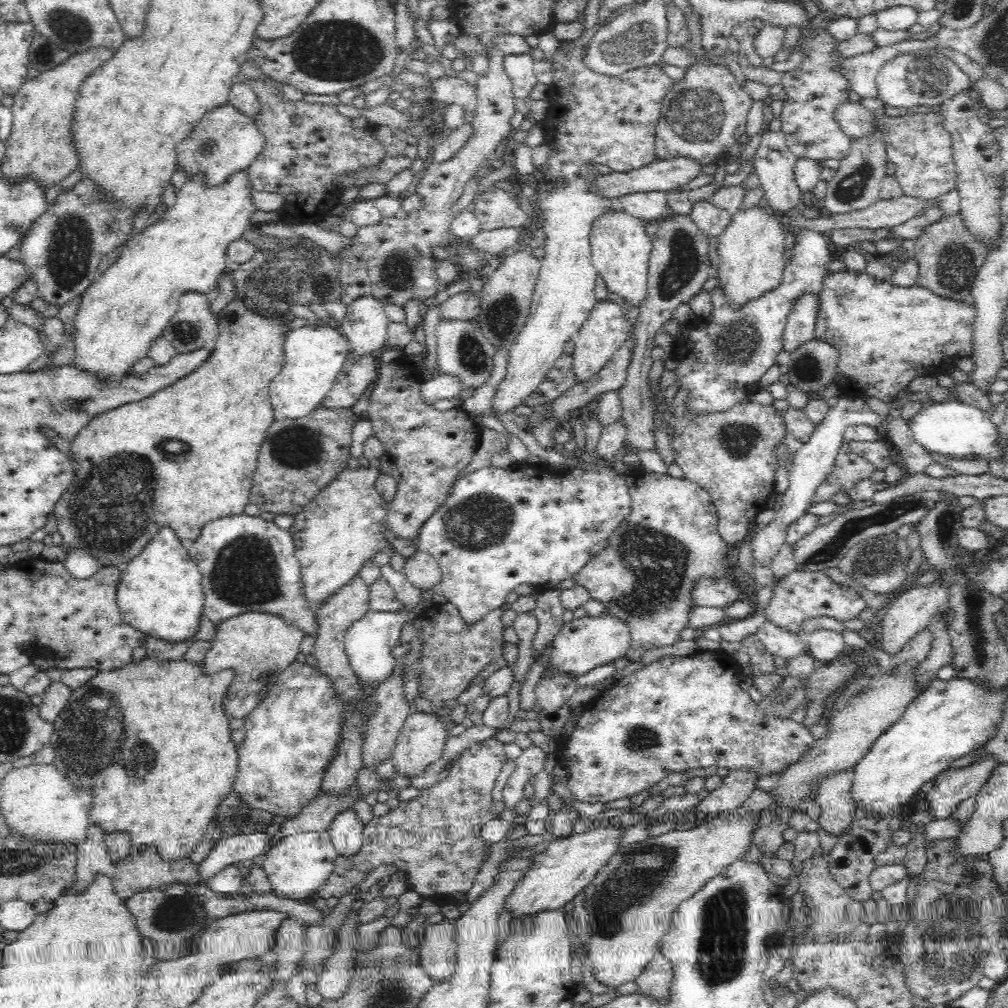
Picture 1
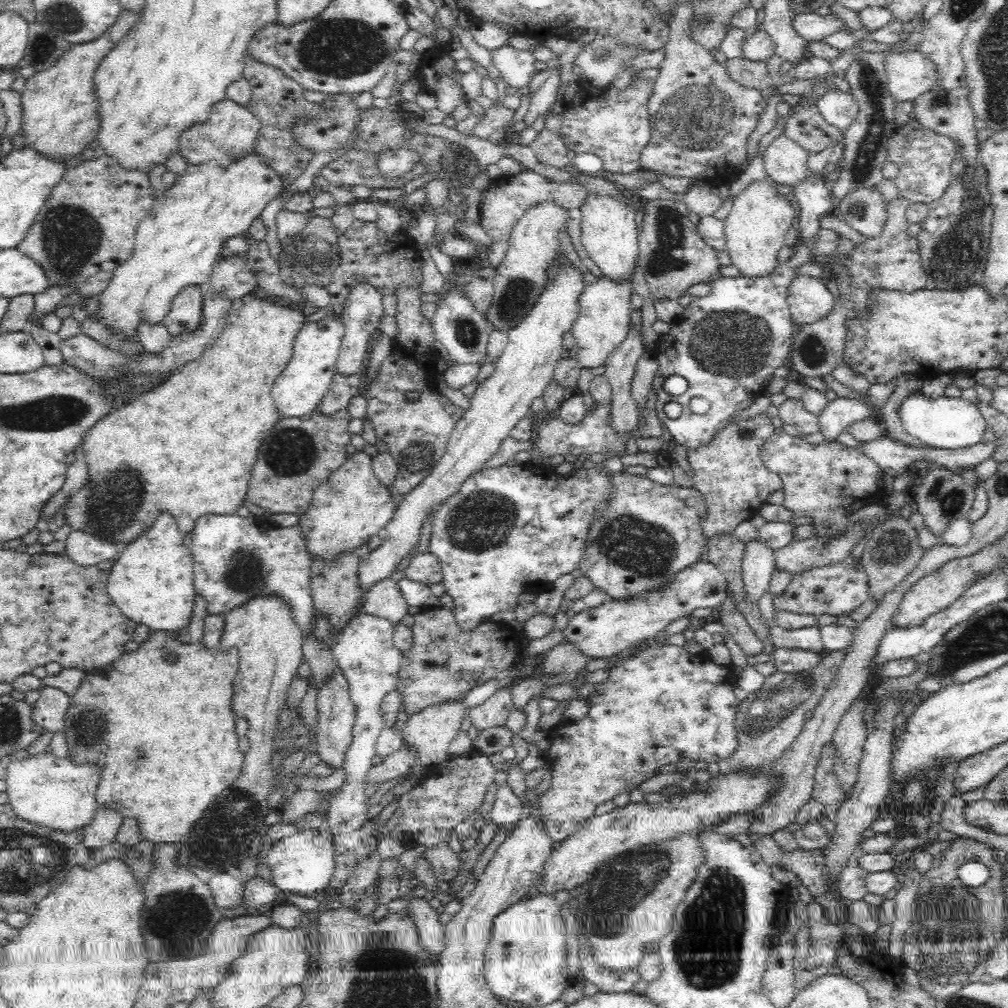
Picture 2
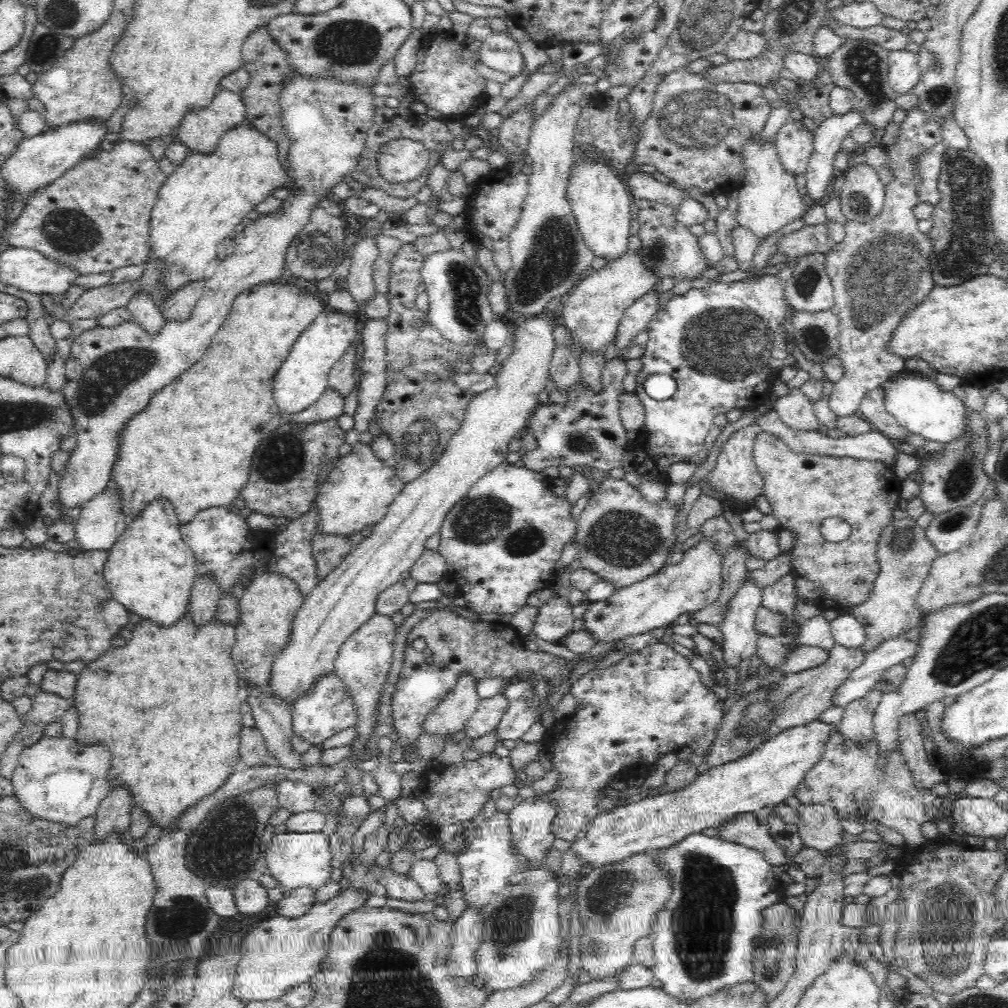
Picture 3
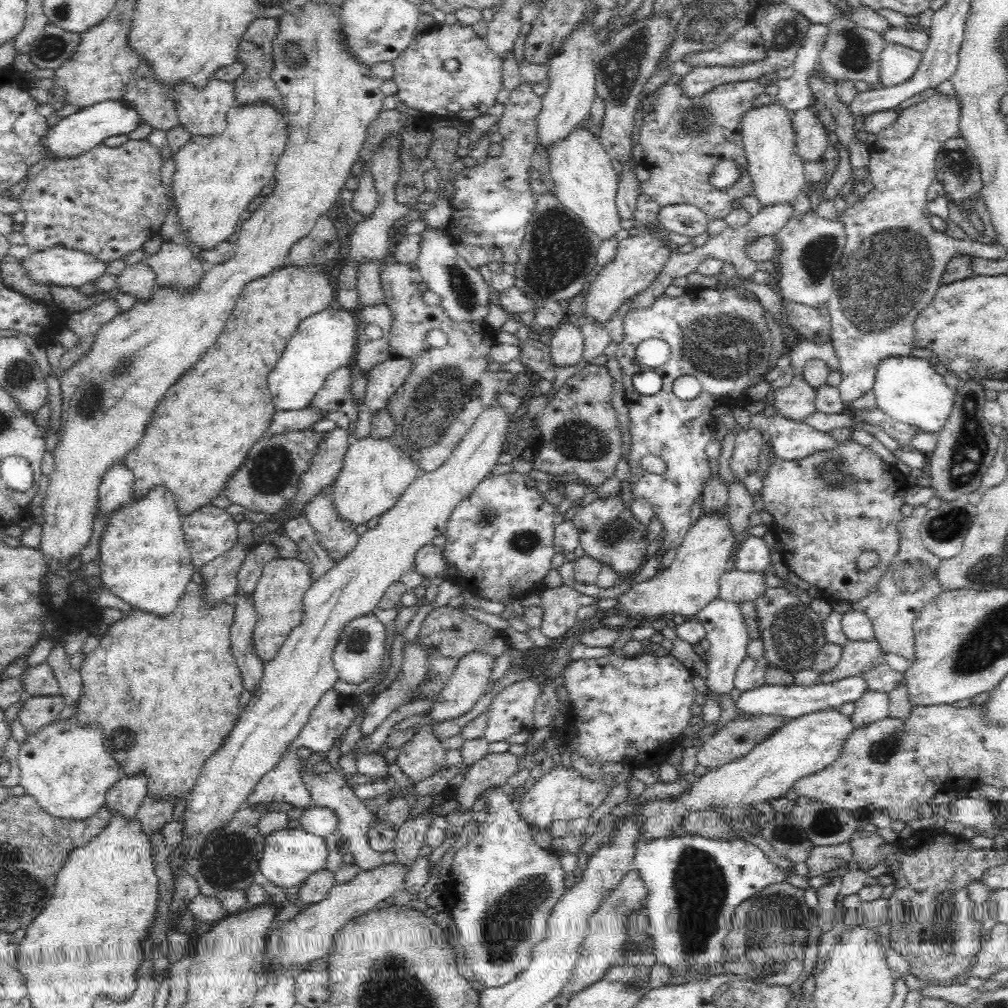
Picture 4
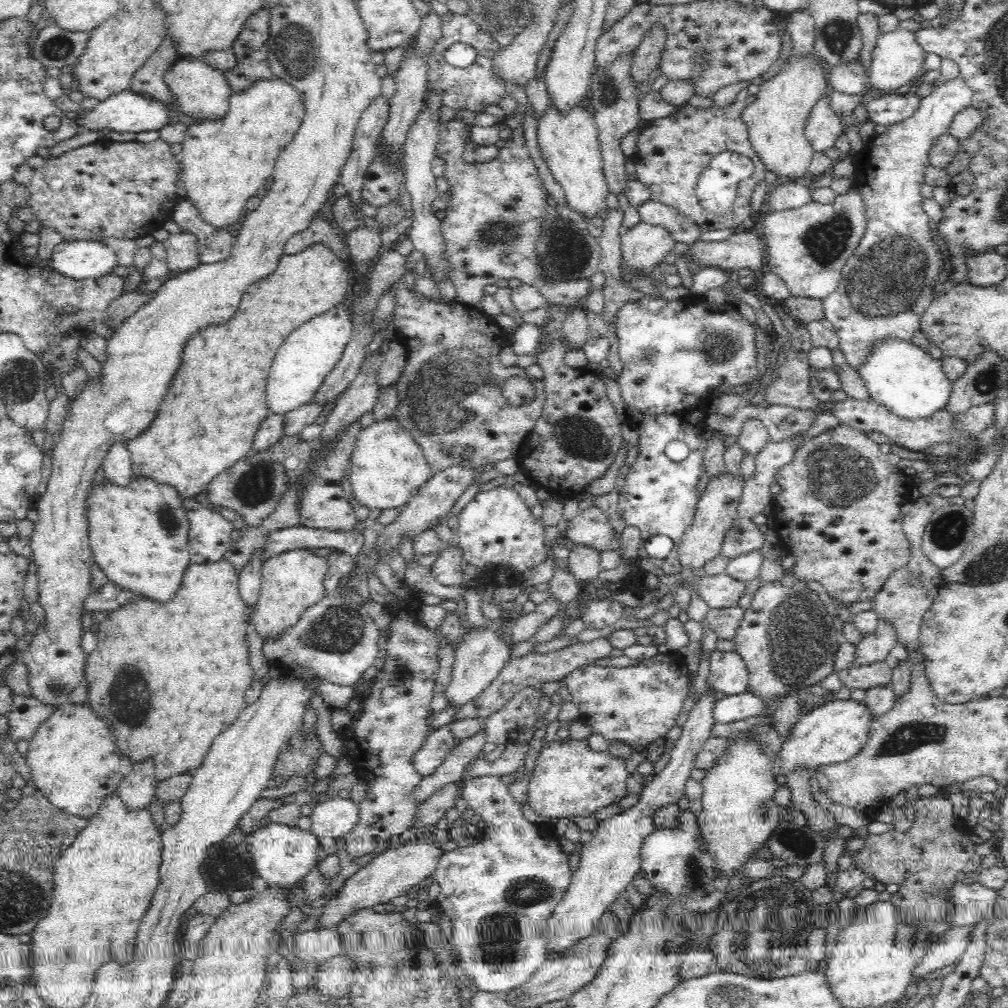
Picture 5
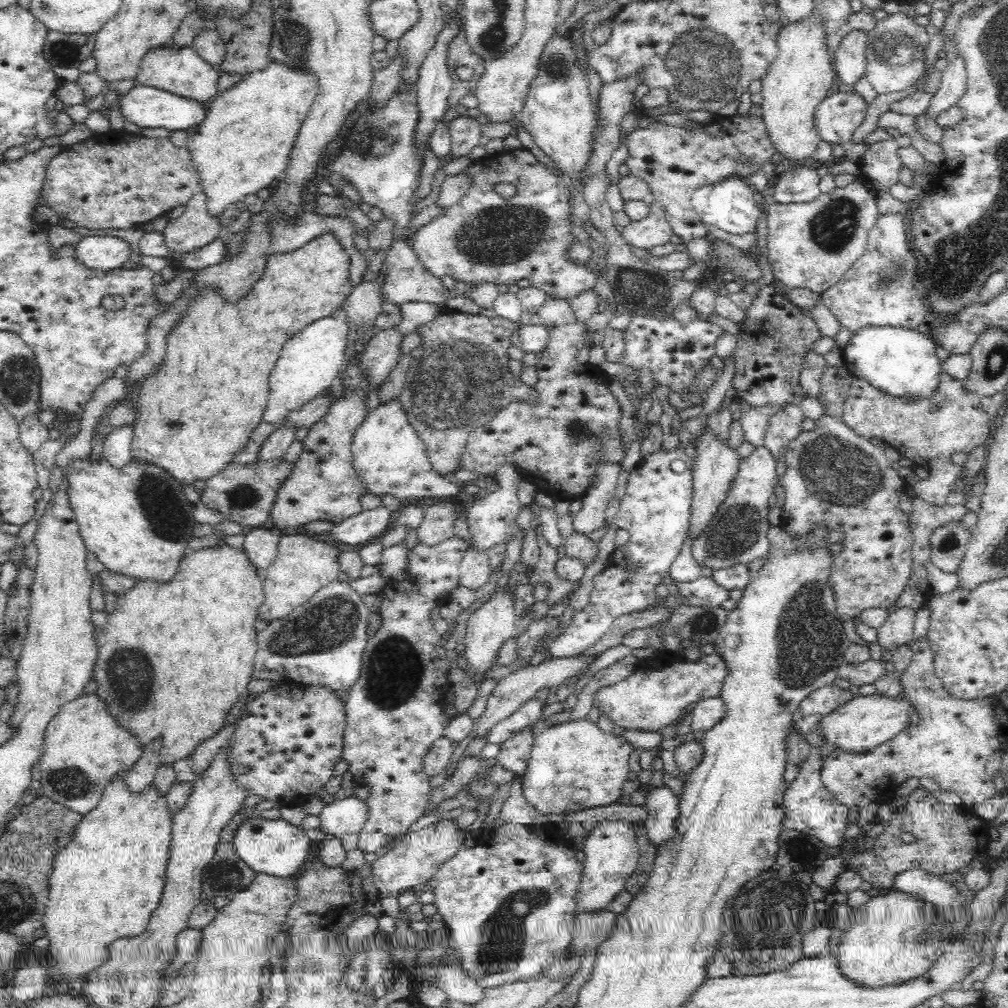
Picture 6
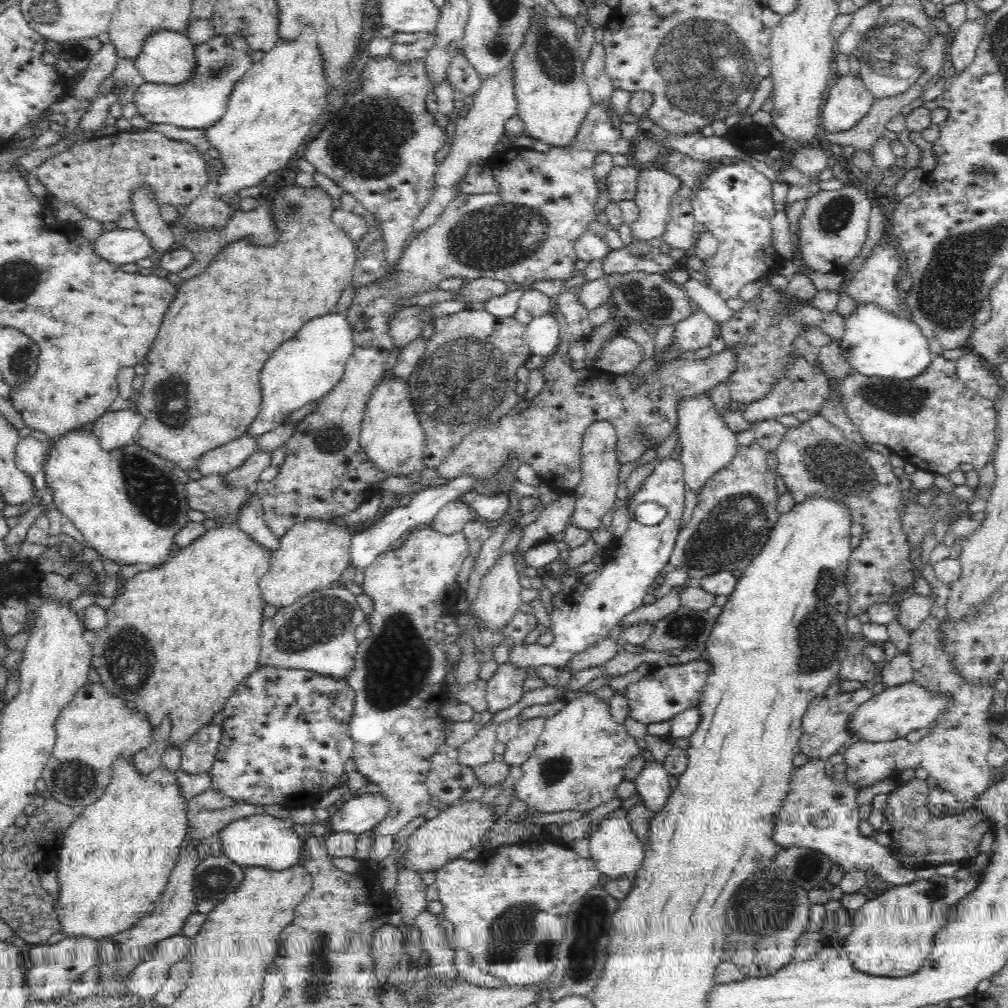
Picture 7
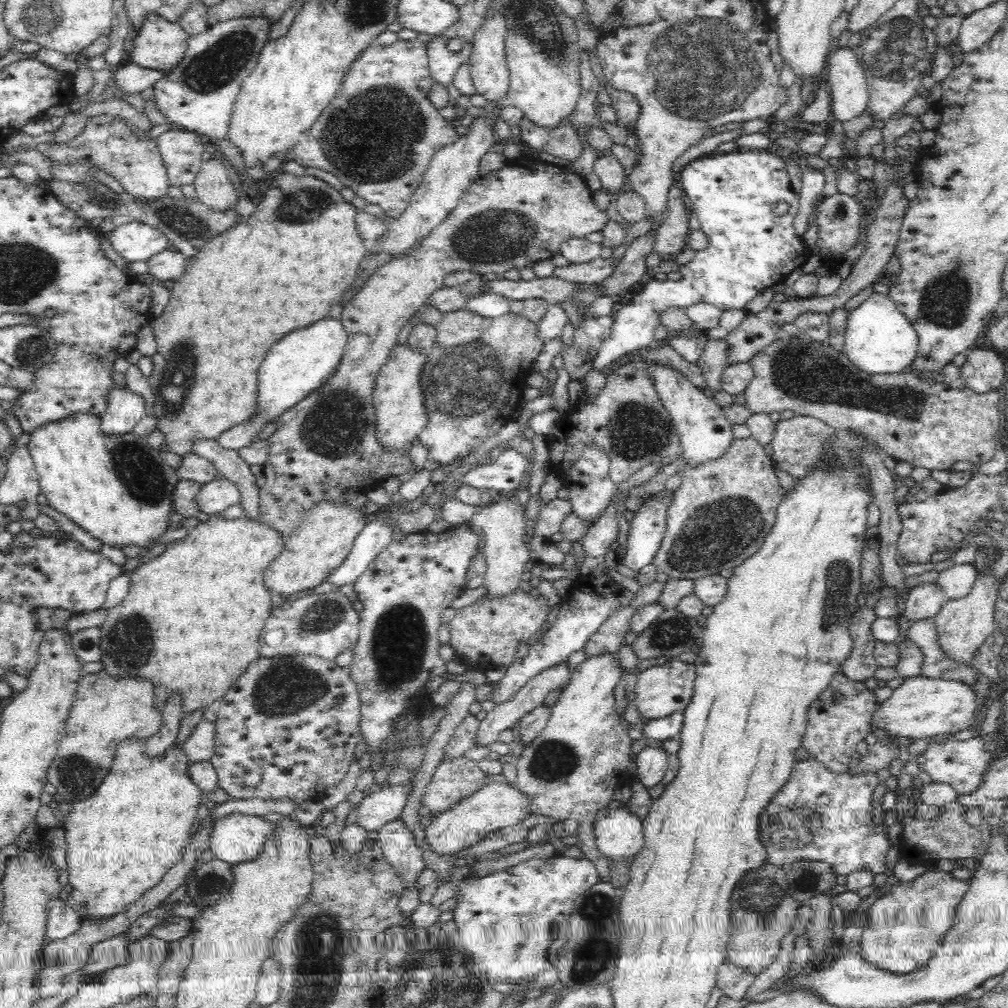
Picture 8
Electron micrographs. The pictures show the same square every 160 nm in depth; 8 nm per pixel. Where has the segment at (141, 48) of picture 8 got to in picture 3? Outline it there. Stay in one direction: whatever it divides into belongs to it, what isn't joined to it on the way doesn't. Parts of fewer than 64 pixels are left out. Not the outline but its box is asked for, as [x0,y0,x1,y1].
[176,88,246,154]

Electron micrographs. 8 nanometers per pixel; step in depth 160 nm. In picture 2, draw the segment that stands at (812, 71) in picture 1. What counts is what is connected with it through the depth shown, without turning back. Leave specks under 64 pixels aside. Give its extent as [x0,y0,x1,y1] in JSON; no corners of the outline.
[784,107,842,154]

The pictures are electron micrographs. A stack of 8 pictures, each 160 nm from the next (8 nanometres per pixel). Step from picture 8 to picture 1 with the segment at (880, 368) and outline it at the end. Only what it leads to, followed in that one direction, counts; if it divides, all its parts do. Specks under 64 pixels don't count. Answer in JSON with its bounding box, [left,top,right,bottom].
[908,401,1005,463]

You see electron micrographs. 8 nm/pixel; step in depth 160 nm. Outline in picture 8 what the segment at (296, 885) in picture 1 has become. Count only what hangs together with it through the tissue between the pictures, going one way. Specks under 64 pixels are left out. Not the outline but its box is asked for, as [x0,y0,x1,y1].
[209,812,277,866]

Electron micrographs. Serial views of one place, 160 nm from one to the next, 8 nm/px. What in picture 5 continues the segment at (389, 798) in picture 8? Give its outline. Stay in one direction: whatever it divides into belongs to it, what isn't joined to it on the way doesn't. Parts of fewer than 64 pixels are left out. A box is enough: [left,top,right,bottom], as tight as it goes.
[311,794,359,839]

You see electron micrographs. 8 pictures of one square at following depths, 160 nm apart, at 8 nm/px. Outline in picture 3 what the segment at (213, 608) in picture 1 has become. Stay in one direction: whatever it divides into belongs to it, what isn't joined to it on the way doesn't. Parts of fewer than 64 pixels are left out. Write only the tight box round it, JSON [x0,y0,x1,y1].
[181,503,358,745]

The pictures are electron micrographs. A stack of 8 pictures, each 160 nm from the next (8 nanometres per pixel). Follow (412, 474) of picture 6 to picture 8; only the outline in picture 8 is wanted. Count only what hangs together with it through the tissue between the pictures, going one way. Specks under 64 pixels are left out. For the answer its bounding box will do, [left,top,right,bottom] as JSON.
[373,344,428,451]

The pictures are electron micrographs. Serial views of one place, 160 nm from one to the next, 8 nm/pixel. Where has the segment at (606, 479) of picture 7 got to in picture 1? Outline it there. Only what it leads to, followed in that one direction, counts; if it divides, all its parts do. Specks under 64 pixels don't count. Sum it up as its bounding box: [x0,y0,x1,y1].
[573,468,728,662]

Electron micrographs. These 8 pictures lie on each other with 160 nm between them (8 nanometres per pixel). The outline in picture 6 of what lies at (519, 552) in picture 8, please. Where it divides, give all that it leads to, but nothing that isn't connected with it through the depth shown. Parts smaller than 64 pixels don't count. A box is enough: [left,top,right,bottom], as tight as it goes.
[460,587,517,680]

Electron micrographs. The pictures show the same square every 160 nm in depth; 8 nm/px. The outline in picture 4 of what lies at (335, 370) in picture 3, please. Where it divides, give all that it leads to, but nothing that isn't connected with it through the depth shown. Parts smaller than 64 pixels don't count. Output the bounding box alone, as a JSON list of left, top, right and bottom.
[307,367,359,443]

